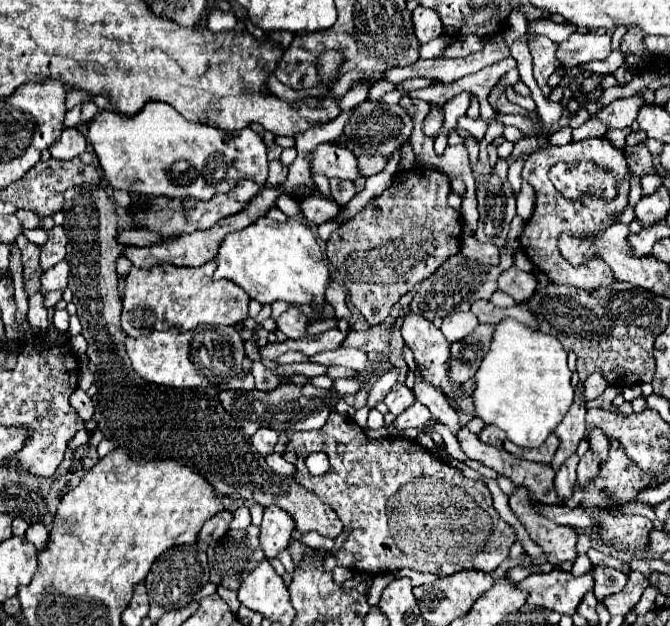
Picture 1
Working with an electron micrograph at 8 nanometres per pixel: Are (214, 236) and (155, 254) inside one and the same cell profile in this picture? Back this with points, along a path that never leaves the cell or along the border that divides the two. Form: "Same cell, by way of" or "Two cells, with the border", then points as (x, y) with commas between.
Same cell, by way of (175, 252), (165, 254)

